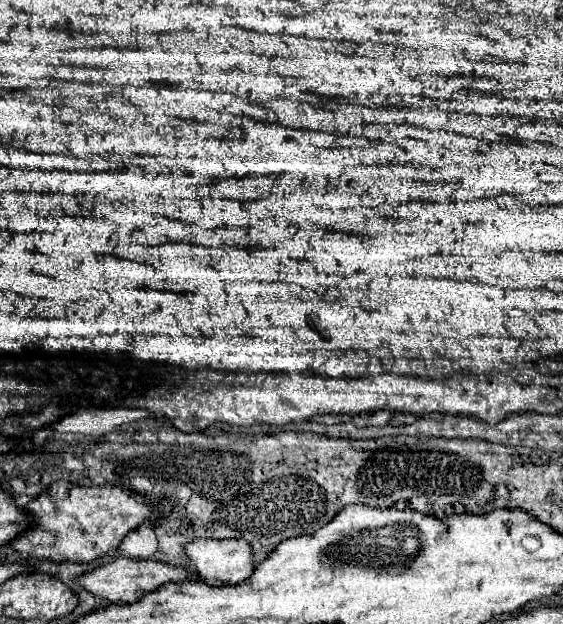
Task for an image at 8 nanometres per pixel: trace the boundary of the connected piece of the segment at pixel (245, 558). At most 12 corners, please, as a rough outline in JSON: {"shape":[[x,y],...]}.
{"shape":[[196,538],[186,554],[212,586],[238,584],[254,568],[244,538]]}

